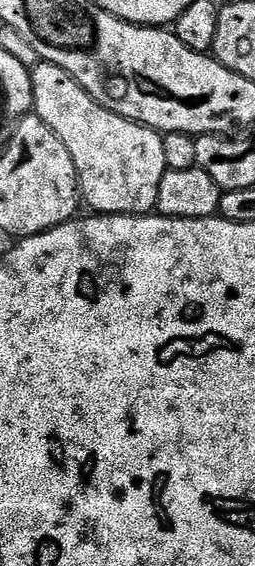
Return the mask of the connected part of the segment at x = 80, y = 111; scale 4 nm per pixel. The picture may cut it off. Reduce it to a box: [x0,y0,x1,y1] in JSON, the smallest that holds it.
[32,62,168,215]

